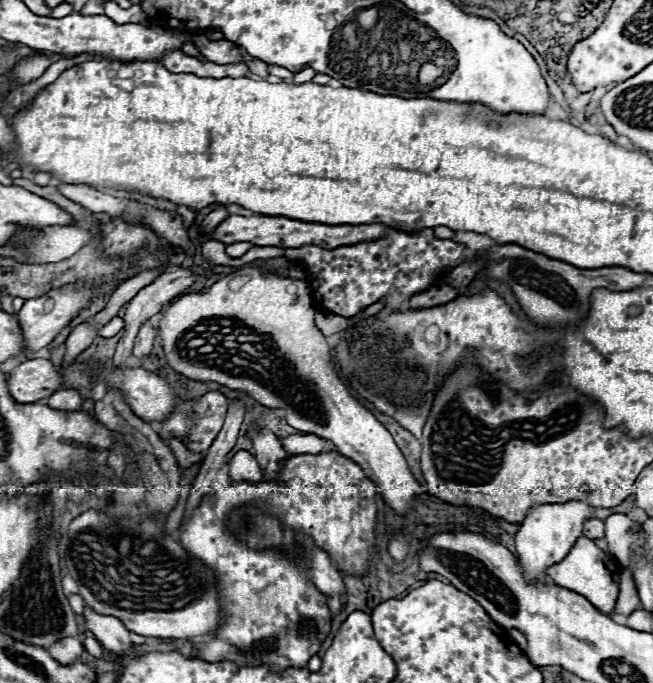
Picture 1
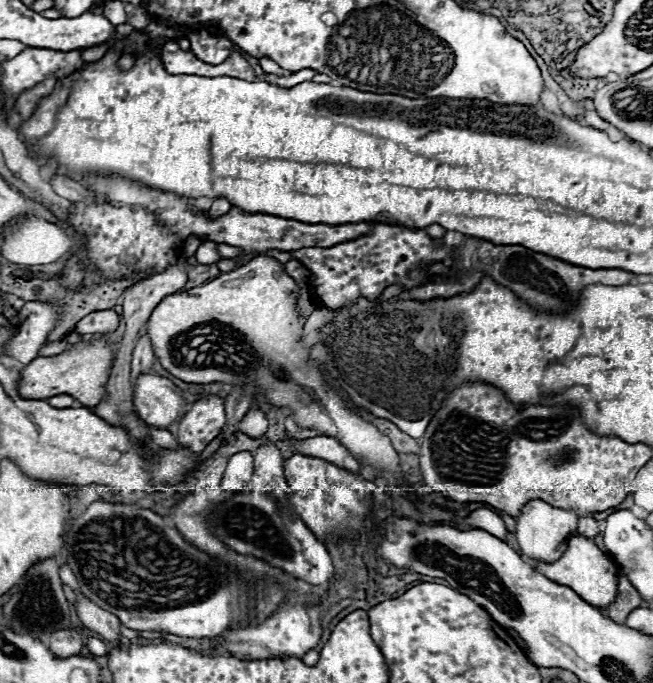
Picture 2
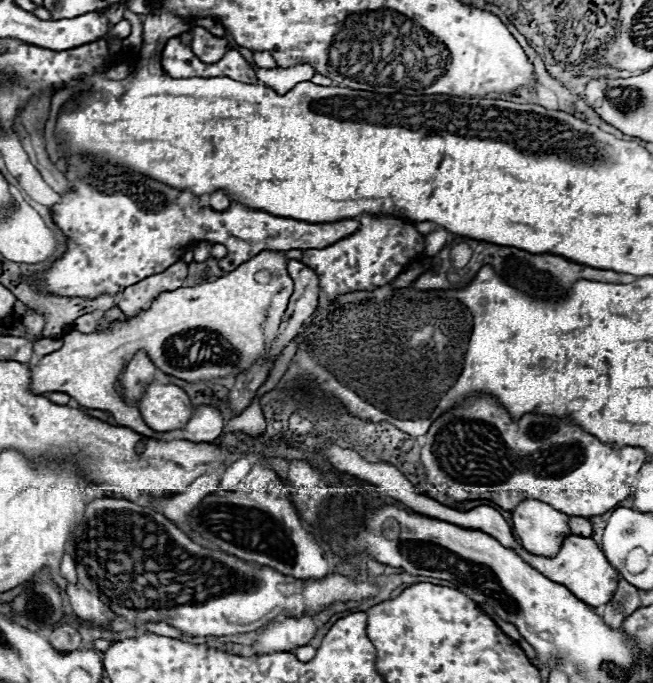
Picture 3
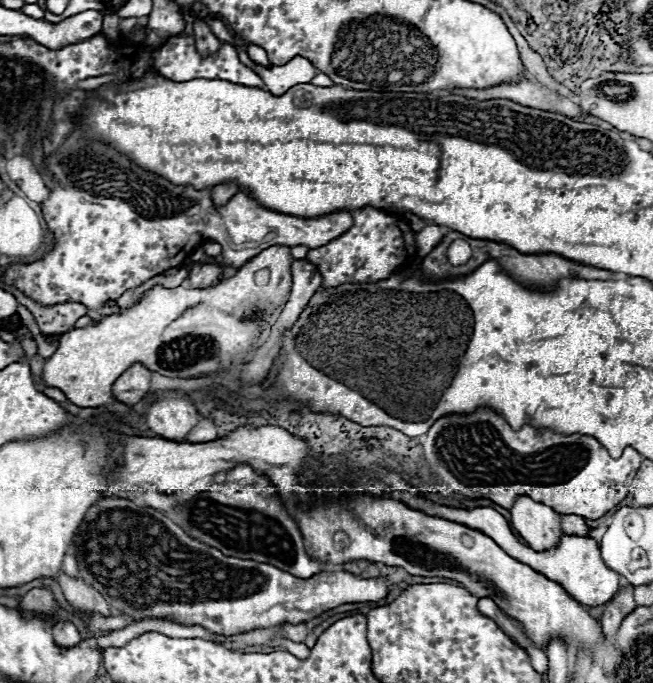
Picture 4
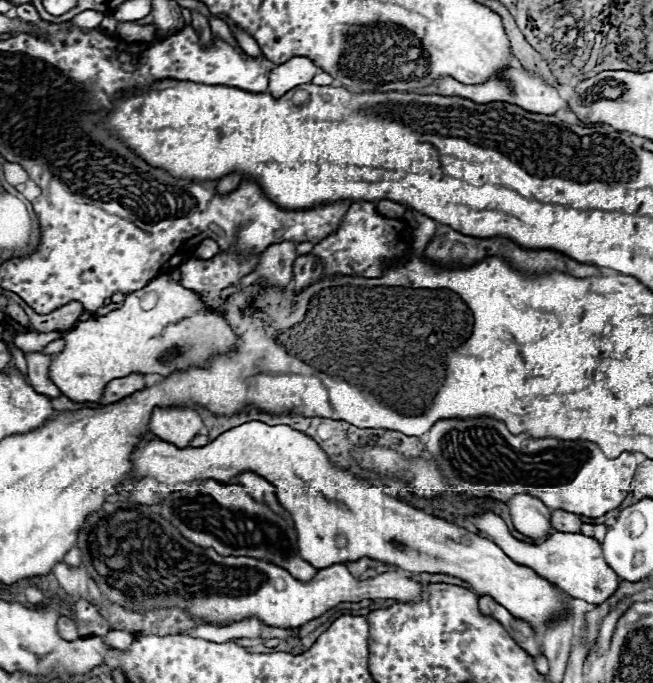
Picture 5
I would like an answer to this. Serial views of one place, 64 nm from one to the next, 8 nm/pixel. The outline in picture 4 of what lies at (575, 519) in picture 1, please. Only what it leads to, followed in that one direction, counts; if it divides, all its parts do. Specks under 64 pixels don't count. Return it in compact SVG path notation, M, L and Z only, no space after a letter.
M518 496L510 508L514 516L514 530L526 540L534 550L548 550L558 544L562 530L558 522L558 512L550 506L536 502L528 496Z

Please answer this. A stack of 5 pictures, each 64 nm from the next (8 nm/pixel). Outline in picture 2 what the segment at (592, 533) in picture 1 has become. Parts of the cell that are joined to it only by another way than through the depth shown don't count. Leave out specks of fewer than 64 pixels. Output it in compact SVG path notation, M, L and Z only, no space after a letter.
M578 518L578 534L584 538L594 538L598 534L598 522L594 518Z

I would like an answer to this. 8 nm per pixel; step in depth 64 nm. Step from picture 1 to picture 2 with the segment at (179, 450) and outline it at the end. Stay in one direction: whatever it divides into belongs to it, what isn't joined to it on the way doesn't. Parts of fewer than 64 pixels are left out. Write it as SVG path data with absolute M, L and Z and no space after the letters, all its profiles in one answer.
M148 426L148 430L150 430L152 440L154 440L159 447L168 449L178 448L179 443L174 440L174 436L172 436L168 430L158 430L158 428L150 428L150 426Z

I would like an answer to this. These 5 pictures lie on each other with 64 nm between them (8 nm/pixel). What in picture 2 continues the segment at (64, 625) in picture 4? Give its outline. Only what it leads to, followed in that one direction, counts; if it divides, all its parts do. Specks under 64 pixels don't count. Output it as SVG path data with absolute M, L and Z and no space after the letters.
M70 628L70 630L58 630L50 636L50 650L58 658L68 658L74 654L80 654L82 650L82 636Z

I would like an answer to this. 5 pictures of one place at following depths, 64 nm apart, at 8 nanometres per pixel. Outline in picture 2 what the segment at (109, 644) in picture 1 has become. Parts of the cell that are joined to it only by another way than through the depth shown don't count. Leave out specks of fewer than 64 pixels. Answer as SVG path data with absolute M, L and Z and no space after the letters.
M76 590L76 612L78 618L86 628L92 632L98 632L108 642L118 642L120 636L120 620L110 614L108 610L102 610L96 602L90 602L84 594Z

